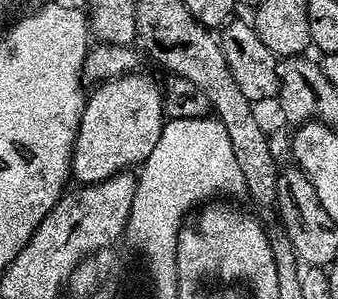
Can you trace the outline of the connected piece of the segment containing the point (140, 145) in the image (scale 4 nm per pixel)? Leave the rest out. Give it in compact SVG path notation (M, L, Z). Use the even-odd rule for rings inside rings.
M143 70L105 80L91 91L84 101L76 144L72 147L70 172L80 179L81 185L97 184L133 166L143 165L166 123L161 81L147 76Z

